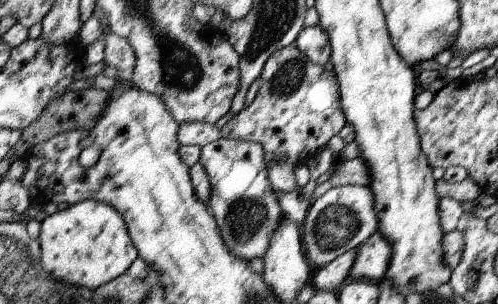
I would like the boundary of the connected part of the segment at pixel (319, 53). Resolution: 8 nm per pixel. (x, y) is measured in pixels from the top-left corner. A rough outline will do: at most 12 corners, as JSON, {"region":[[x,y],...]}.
{"region":[[304,27],[294,42],[312,64],[322,68],[331,57],[327,32]]}

